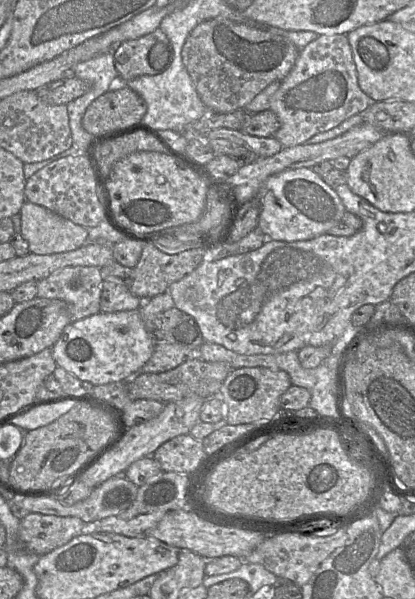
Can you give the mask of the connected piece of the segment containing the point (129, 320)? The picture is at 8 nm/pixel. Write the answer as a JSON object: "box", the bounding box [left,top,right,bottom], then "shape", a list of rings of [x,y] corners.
{"box":[52,310,155,385],"shape":[[[140,310],[99,312],[68,324],[52,346],[52,355],[57,366],[62,367],[80,380],[96,385],[127,381],[138,374],[153,354],[155,339],[147,330]]]}

